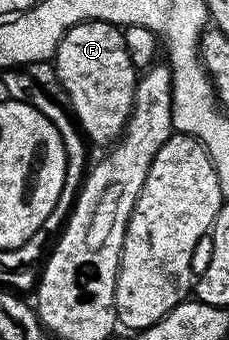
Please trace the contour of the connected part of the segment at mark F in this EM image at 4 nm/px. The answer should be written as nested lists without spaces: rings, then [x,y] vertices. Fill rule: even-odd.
[[[97,19],[74,25],[62,37],[54,56],[54,62],[60,83],[65,93],[68,94],[68,102],[81,132],[91,142],[93,139],[94,142],[105,143],[105,145],[115,143],[124,134],[124,126],[127,125],[132,112],[138,78],[138,68],[130,61],[130,53],[126,53],[123,30],[115,23],[103,23]]]

